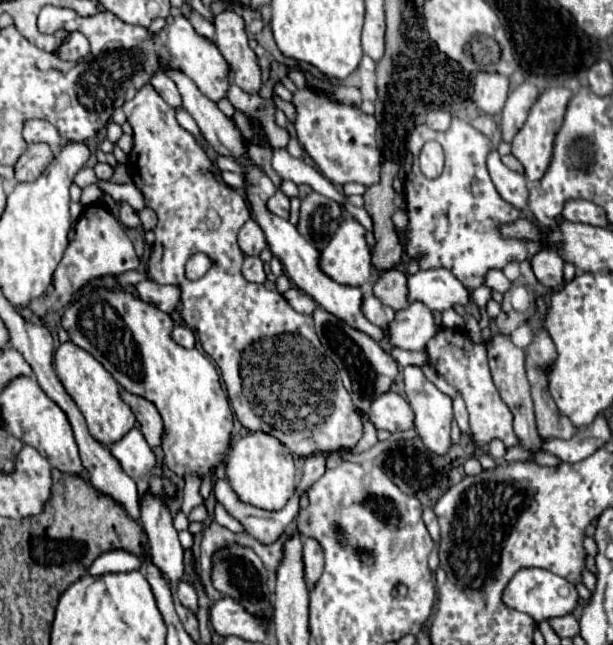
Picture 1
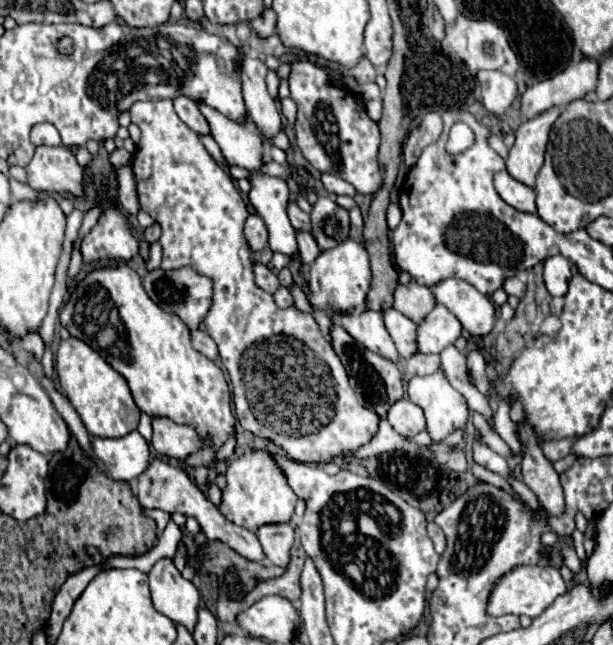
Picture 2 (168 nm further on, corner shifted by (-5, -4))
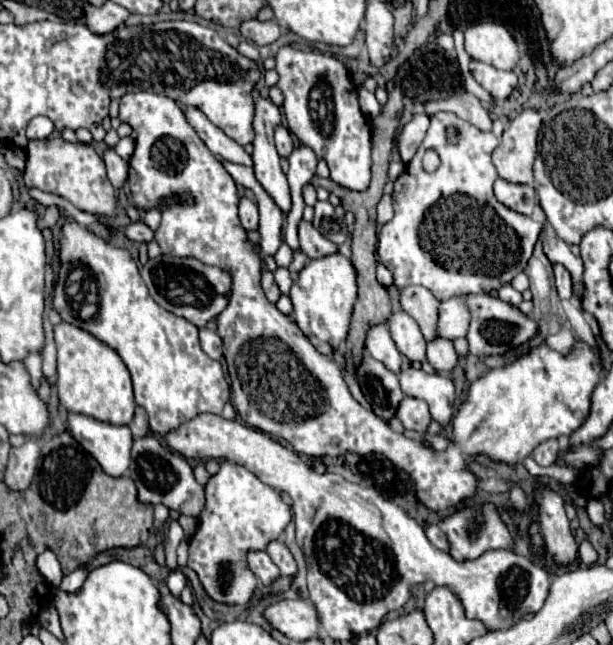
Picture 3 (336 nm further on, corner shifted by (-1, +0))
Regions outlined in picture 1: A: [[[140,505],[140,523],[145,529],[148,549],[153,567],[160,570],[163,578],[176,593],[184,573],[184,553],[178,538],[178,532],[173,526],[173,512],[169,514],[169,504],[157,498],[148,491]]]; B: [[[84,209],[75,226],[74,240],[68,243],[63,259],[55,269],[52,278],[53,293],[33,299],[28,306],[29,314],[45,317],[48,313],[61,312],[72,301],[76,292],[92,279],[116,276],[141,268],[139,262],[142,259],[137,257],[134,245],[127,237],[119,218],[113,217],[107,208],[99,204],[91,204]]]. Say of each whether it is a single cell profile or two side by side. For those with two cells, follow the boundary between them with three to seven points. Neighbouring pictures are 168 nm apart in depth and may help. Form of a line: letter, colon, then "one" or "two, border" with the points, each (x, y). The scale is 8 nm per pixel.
A: one
B: one

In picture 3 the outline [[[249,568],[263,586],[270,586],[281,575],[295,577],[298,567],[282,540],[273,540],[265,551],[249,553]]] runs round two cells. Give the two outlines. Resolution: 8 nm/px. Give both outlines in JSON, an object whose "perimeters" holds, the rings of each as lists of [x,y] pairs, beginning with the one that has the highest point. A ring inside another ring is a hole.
{"perimeters":[[[[273,540],[273,542],[267,544],[265,552],[269,554],[274,564],[278,566],[281,575],[289,577],[297,576],[298,567],[296,560],[282,540]]],[[[265,551],[250,552],[248,559],[249,568],[261,585],[270,586],[281,577],[278,566]]]]}

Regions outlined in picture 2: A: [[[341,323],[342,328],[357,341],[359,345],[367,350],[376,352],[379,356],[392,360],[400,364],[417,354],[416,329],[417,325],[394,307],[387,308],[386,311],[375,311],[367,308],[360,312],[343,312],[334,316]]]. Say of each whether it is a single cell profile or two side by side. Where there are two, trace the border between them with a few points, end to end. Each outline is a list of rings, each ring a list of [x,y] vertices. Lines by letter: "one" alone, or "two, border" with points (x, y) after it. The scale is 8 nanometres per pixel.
A: two, border (381, 311), (383, 325), (402, 360)

